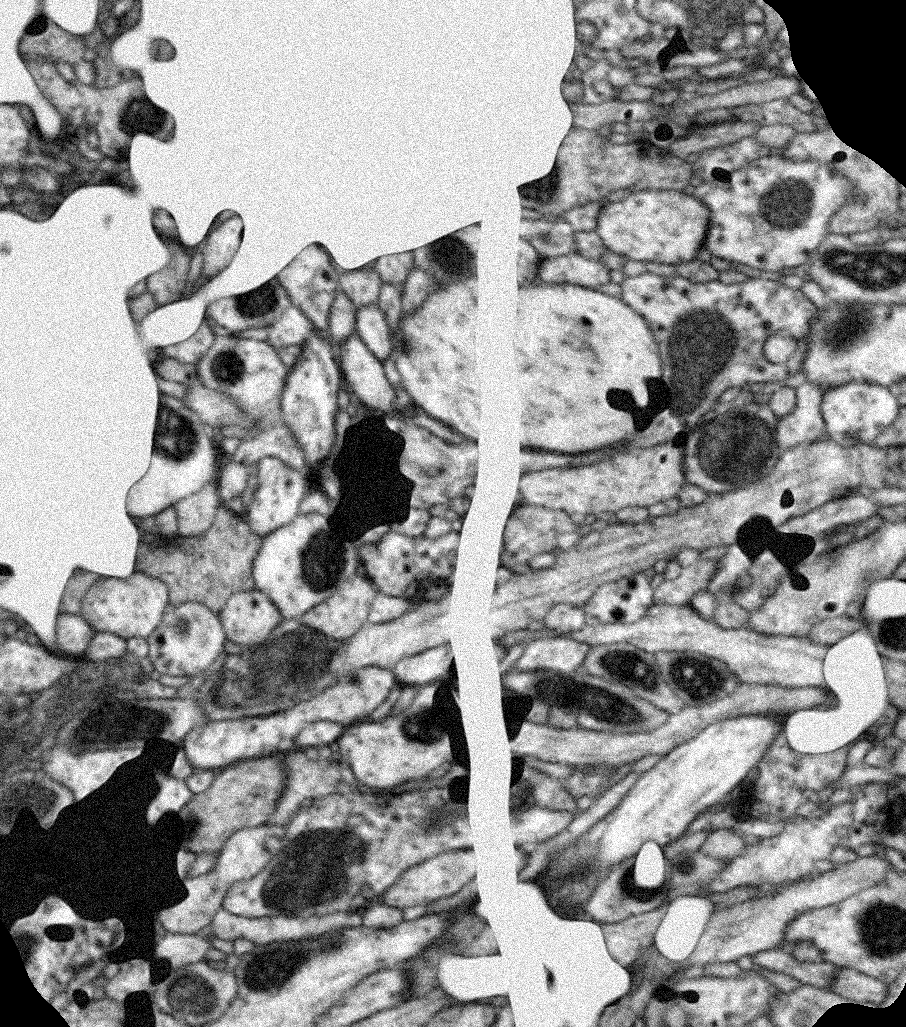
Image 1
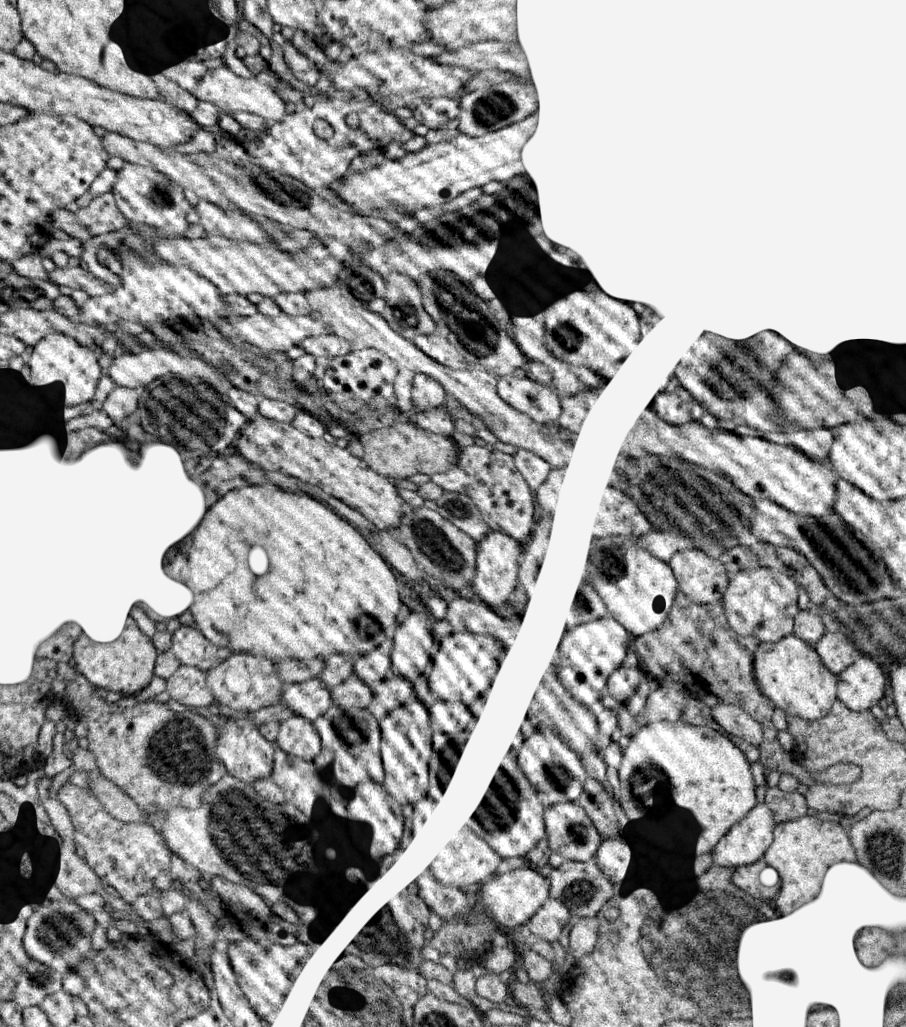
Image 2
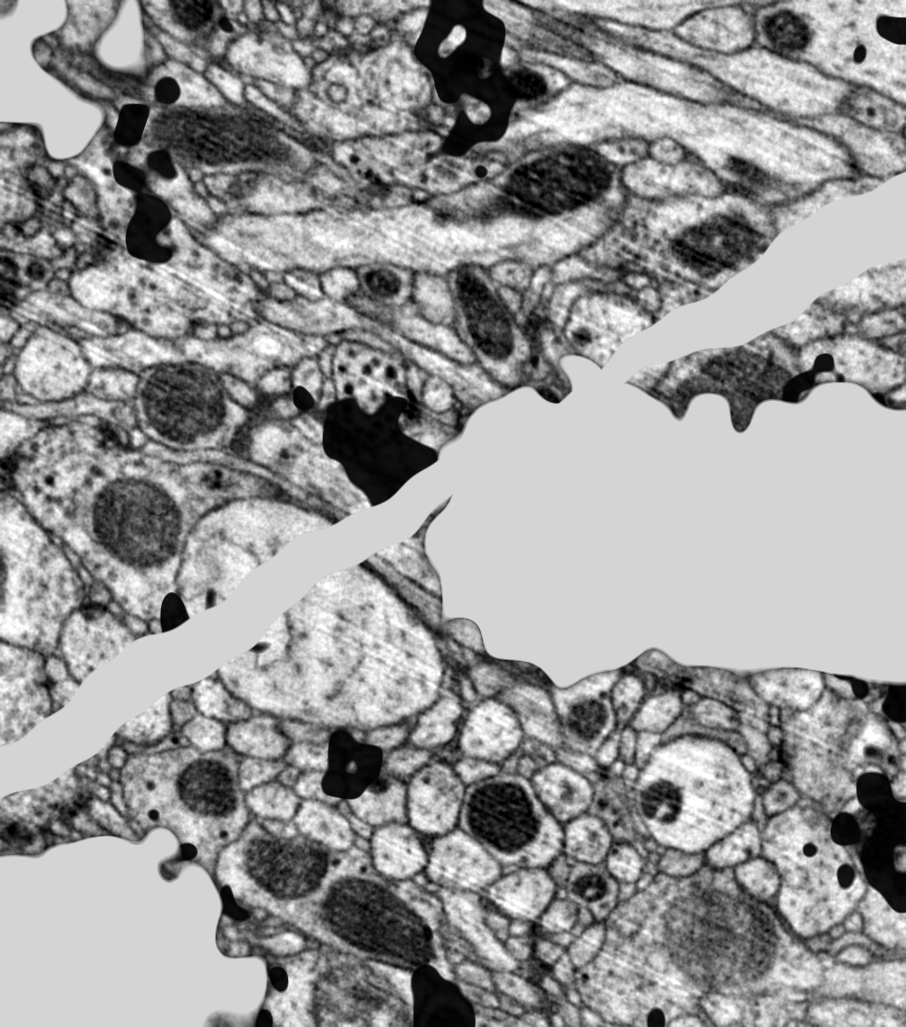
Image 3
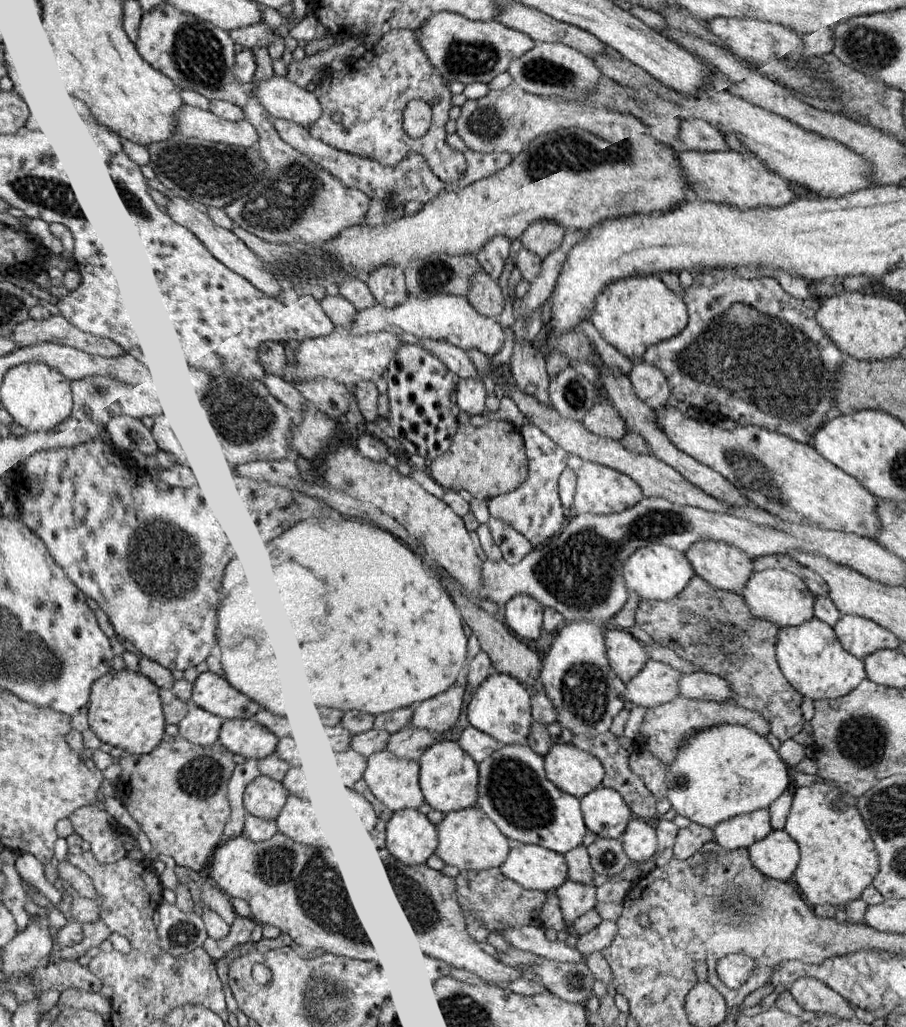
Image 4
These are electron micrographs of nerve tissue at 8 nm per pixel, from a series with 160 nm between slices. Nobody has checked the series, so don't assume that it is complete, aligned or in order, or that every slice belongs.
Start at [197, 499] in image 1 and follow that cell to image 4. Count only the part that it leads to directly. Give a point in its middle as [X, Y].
[657, 685]

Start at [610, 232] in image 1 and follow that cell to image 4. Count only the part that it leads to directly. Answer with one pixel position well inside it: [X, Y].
[124, 707]

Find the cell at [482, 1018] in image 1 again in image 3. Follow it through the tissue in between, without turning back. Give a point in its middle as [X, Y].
[729, 30]

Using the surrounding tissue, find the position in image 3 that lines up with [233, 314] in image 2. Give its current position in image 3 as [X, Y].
[236, 294]

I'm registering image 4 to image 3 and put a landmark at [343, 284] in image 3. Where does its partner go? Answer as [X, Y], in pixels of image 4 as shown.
[388, 286]

